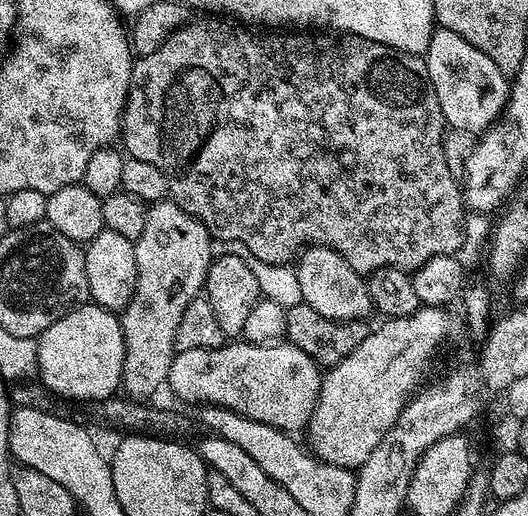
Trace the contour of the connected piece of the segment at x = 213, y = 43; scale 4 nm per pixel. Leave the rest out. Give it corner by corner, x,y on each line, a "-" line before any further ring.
228,19
220,20
224,21
189,20
187,25
183,25
178,31
174,31
169,35
162,43
162,47
158,47
158,51
154,51
145,57
136,57
132,66
128,102
124,104
124,115
120,119
120,137
125,145
123,145
123,148
129,158
153,164
165,176
171,200
175,201
177,205
181,205
190,215
198,218
208,228
209,234
215,240
241,241
250,251
250,255
254,255
271,265
287,265
305,247
322,244
330,246
334,251
338,251
338,255
342,255
342,259
346,259
346,263
350,263
350,267
354,267
354,271
358,271
361,275
367,275
386,267
415,271
418,267
422,267
422,263
426,263
438,255
450,257
459,254
460,244
464,241
464,213
466,214
464,194
461,182
454,175
450,175
450,167
446,167
446,155
444,154
446,126
444,116
442,115
442,107
438,107
438,95
434,95
434,87
430,83
430,75
428,74
428,63
423,56
414,53
403,53
400,49
395,49
382,43
374,43
370,39
356,37
353,33
324,35
328,37
311,37
308,34
311,32
308,31
253,31
243,24
233,23

